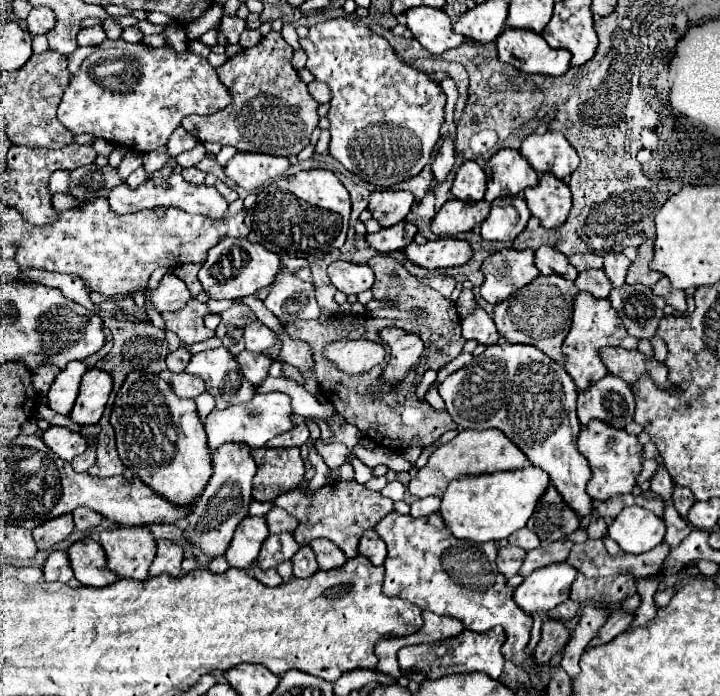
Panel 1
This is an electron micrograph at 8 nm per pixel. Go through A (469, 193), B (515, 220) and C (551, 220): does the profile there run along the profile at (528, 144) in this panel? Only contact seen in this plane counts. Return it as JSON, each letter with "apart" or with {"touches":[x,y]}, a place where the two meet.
{"A":"apart","B":"apart","C":{"touches":[552,175]}}

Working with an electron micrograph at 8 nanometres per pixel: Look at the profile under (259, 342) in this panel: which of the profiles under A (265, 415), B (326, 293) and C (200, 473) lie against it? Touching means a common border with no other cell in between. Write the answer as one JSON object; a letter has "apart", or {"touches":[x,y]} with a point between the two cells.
{"A":"apart","B":"apart","C":"apart"}

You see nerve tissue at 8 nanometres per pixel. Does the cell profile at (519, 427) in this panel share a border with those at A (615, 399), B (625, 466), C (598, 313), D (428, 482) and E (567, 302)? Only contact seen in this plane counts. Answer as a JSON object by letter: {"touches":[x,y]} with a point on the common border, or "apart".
{"A":{"touches":[576,410]},"B":{"touches":[587,462]},"C":{"touches":[570,377]},"D":{"touches":[505,436]},"E":{"touches":[538,349]}}

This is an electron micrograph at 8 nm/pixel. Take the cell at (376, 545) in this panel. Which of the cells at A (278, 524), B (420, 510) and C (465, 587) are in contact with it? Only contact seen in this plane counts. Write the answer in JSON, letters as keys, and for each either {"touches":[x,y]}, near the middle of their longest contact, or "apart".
{"A":"apart","B":"apart","C":{"touches":[384,543]}}

